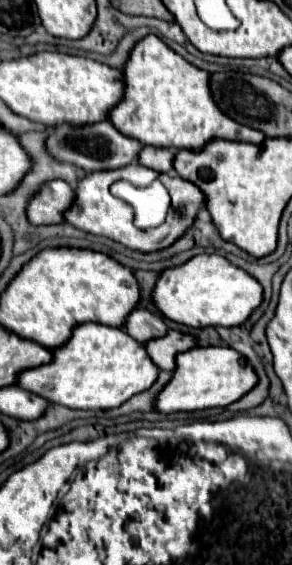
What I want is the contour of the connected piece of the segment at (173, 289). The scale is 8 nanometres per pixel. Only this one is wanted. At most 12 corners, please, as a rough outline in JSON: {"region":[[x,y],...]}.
{"region":[[226,258],[162,270],[152,302],[192,328],[240,326],[262,286]]}

